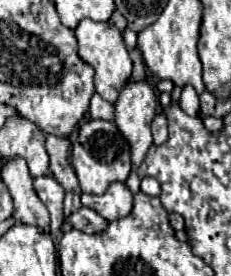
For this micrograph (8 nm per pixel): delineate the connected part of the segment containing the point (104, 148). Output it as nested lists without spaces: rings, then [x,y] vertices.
[[[85,120],[79,126],[79,134],[73,142],[71,164],[75,168],[81,190],[87,194],[103,194],[109,188],[109,184],[125,182],[133,166],[129,158],[127,140],[117,130],[115,122],[107,122],[107,120]]]

